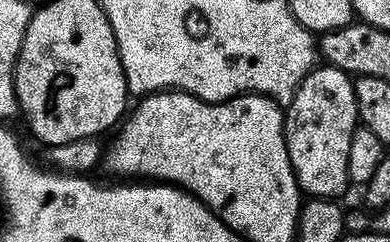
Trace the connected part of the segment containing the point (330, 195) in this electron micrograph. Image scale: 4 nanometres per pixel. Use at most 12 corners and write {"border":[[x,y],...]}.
{"border":[[312,68],[285,106],[300,190],[339,199],[359,124],[350,74]]}

